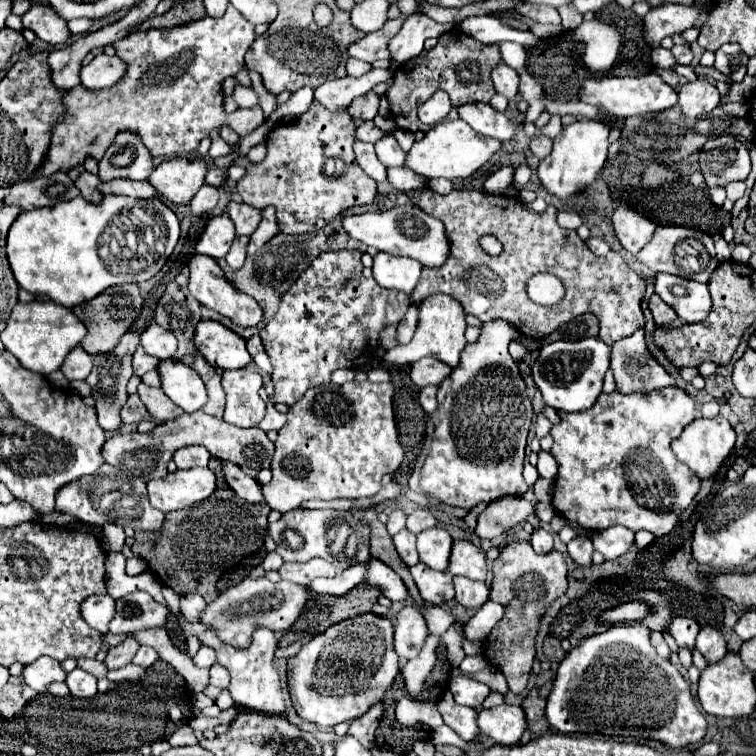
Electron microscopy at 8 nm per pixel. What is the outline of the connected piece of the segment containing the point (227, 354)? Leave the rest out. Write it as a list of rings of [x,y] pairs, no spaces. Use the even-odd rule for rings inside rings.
[[[201,320],[195,330],[195,348],[217,370],[245,368],[253,358],[245,348],[245,340],[219,322]]]

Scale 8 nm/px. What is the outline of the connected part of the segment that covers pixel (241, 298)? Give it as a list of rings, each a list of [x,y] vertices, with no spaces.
[[[195,254],[189,262],[189,268],[191,268],[189,290],[191,290],[191,294],[197,302],[201,302],[203,306],[231,318],[237,326],[243,326],[243,328],[257,326],[263,320],[263,310],[259,308],[259,304],[255,300],[251,300],[251,296],[247,296],[243,292],[237,292],[231,282],[223,280],[223,270],[219,268],[219,264],[213,258],[203,256],[203,254]]]

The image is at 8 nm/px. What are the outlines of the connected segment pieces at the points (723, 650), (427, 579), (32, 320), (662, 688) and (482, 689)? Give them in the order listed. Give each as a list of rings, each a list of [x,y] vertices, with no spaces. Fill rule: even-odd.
[[[705,626],[697,636],[697,650],[705,656],[709,664],[715,664],[727,654],[727,644],[717,628]]]
[[[419,562],[411,568],[411,576],[417,582],[417,588],[427,604],[441,606],[453,600],[453,578],[449,572],[437,572],[427,564]]]
[[[19,302],[11,312],[5,330],[1,332],[1,342],[5,350],[9,350],[19,364],[23,364],[23,368],[49,376],[61,368],[65,356],[83,340],[85,332],[83,322],[73,314],[71,308],[57,302]]]
[[[627,622],[609,628],[603,634],[589,636],[575,646],[553,680],[551,694],[547,698],[545,716],[553,728],[563,734],[605,734],[623,738],[653,738],[669,748],[687,748],[699,744],[707,732],[707,720],[699,712],[689,684],[677,672],[677,668],[663,660],[651,646],[651,628],[641,622]]]
[[[455,676],[451,680],[451,692],[453,692],[457,704],[471,706],[471,708],[481,708],[483,700],[489,696],[491,690],[483,682],[473,680],[469,676]]]

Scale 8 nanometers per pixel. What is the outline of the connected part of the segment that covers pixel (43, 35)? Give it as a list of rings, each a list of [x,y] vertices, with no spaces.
[[[41,4],[33,6],[23,16],[23,26],[33,30],[43,42],[47,42],[51,46],[63,46],[71,38],[67,22],[61,16],[55,16],[55,12],[51,8],[45,8]]]

